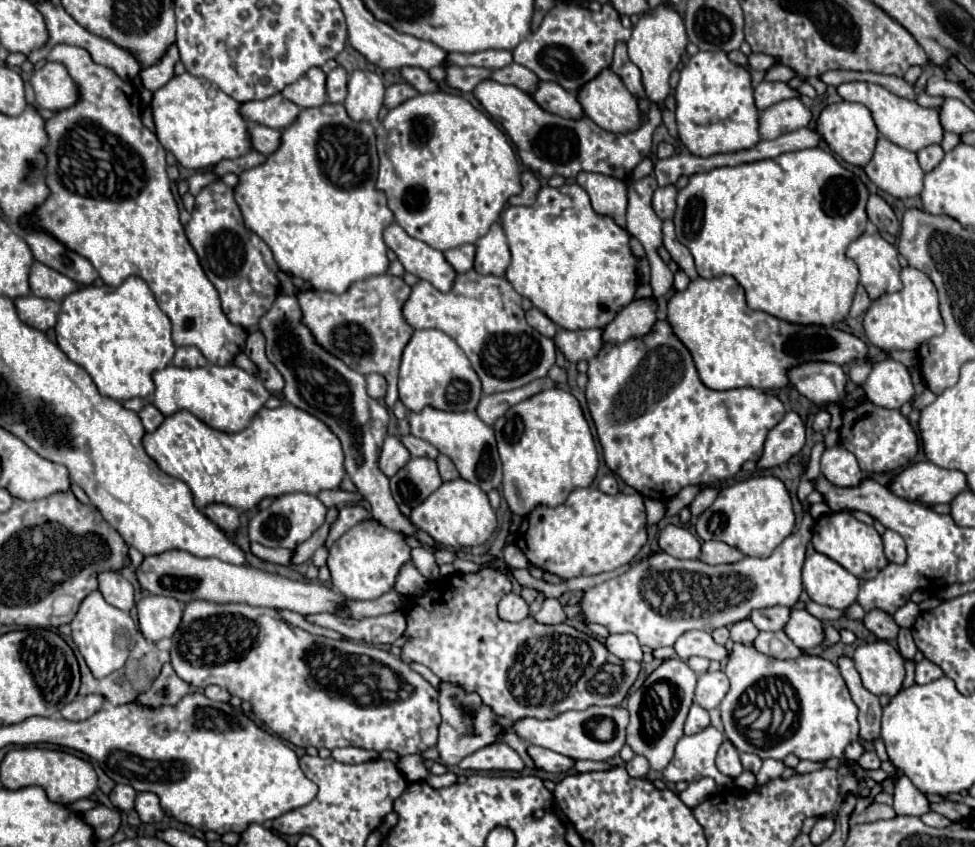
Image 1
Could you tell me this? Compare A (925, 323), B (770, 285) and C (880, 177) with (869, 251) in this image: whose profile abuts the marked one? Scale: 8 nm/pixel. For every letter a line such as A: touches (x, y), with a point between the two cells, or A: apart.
A: touches (895, 291)
B: touches (851, 258)
C: apart

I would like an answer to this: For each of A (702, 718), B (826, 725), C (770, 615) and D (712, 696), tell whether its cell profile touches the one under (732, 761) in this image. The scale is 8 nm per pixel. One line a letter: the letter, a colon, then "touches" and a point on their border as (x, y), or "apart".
A: apart
B: touches (732, 744)
C: apart
D: apart

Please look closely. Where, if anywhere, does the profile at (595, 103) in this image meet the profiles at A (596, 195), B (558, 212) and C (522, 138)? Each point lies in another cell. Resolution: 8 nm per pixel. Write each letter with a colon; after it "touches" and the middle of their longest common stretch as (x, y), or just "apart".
A: apart
B: apart
C: touches (615, 131)

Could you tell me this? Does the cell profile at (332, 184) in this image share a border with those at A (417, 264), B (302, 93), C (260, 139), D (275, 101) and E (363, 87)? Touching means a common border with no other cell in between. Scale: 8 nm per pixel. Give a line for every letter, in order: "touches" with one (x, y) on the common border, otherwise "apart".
A: touches (383, 237)
B: touches (314, 106)
C: touches (279, 145)
D: touches (293, 122)
E: touches (353, 118)

